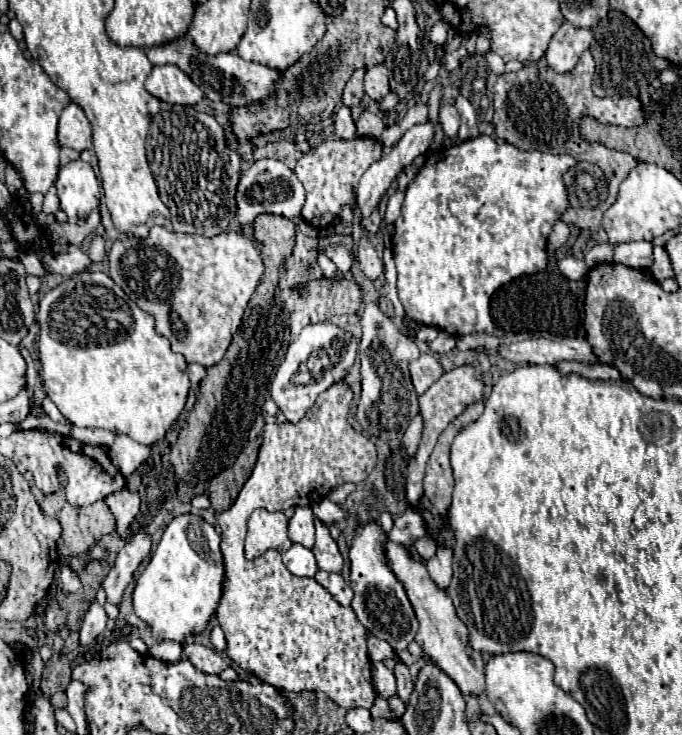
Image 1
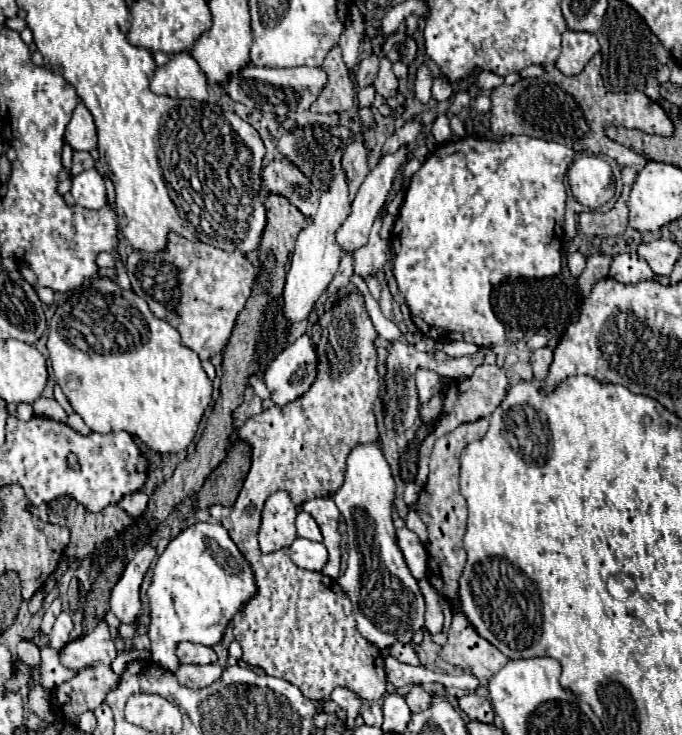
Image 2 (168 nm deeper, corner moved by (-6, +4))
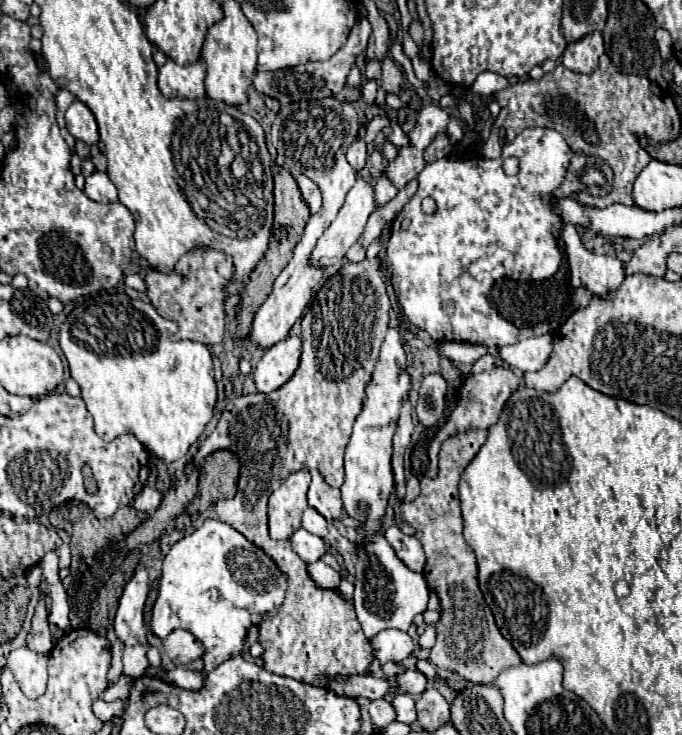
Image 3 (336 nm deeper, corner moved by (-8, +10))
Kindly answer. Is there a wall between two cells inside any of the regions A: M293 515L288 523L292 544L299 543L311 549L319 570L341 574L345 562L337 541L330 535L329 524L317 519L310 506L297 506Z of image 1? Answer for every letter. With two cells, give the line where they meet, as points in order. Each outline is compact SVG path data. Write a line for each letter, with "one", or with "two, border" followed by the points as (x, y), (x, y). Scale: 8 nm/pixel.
A: two, border (314, 516), (312, 519), (314, 541), (311, 548)

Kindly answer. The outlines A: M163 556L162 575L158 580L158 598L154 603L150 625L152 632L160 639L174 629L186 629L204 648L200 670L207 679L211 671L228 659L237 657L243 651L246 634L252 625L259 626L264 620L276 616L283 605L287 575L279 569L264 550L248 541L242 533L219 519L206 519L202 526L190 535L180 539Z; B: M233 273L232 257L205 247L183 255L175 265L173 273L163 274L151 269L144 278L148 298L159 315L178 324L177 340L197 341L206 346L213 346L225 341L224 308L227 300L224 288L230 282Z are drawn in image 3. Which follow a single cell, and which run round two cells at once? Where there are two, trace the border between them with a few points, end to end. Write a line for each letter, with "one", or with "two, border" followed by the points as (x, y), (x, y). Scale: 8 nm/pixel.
A: one
B: one

